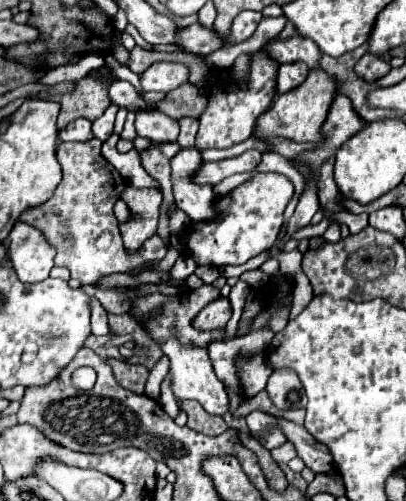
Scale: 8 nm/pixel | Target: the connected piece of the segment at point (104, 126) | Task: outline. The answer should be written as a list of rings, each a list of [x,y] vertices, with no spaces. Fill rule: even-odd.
[[[111,104],[103,116],[99,116],[95,122],[93,122],[93,134],[95,138],[99,138],[101,142],[105,142],[111,134],[113,134],[113,124],[115,124],[115,114],[117,114],[117,106]]]

